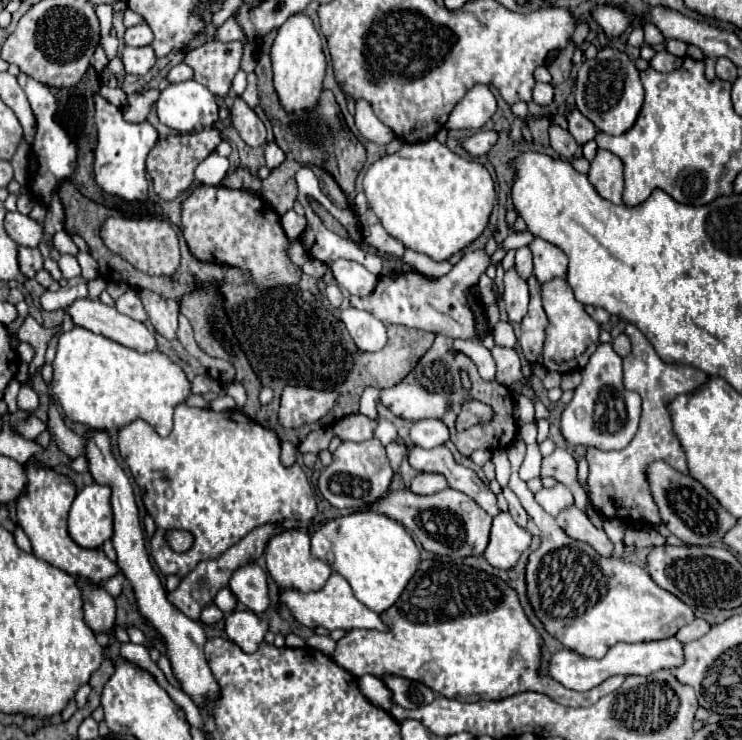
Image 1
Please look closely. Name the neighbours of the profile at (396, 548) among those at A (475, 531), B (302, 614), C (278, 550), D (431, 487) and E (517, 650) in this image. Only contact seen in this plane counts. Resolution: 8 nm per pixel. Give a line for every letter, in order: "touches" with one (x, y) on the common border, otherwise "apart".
A: touches (401, 525)
B: touches (353, 593)
C: touches (318, 557)
D: apart
E: touches (404, 587)

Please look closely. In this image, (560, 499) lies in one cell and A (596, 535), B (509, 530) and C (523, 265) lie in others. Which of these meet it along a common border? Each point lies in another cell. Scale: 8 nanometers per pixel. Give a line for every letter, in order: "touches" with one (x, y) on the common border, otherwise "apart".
A: touches (564, 507)
B: apart
C: apart

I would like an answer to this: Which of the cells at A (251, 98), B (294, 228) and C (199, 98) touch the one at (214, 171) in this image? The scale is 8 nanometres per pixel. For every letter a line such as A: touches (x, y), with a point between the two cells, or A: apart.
A: apart
B: apart
C: apart

